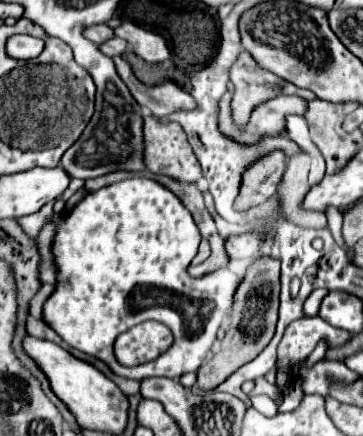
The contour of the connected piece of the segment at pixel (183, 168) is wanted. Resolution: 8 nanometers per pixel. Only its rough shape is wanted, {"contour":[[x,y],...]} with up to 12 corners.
{"contour":[[143,117],[145,167],[183,183],[201,167],[179,123]]}

